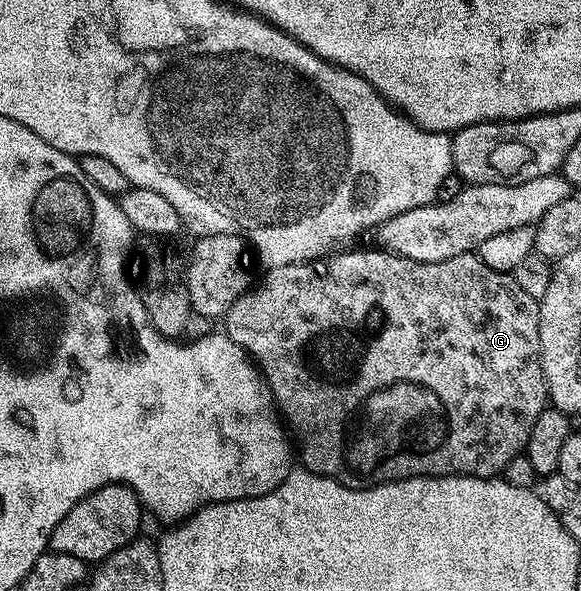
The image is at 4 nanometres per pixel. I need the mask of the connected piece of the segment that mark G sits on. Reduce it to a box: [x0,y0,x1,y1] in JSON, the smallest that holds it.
[223,250,547,488]

